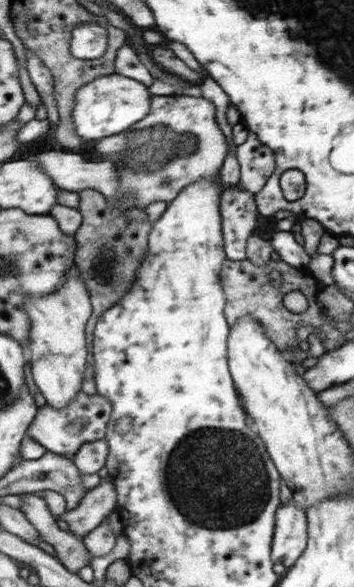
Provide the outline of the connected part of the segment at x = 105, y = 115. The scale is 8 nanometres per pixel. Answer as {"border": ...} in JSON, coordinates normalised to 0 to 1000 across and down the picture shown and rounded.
{"border":[[[319,124],[263,135],[257,141],[234,145],[212,158],[212,182],[206,182],[206,211],[212,225],[234,235],[268,242],[314,233],[398,206],[427,189],[427,158],[398,138]]]}

